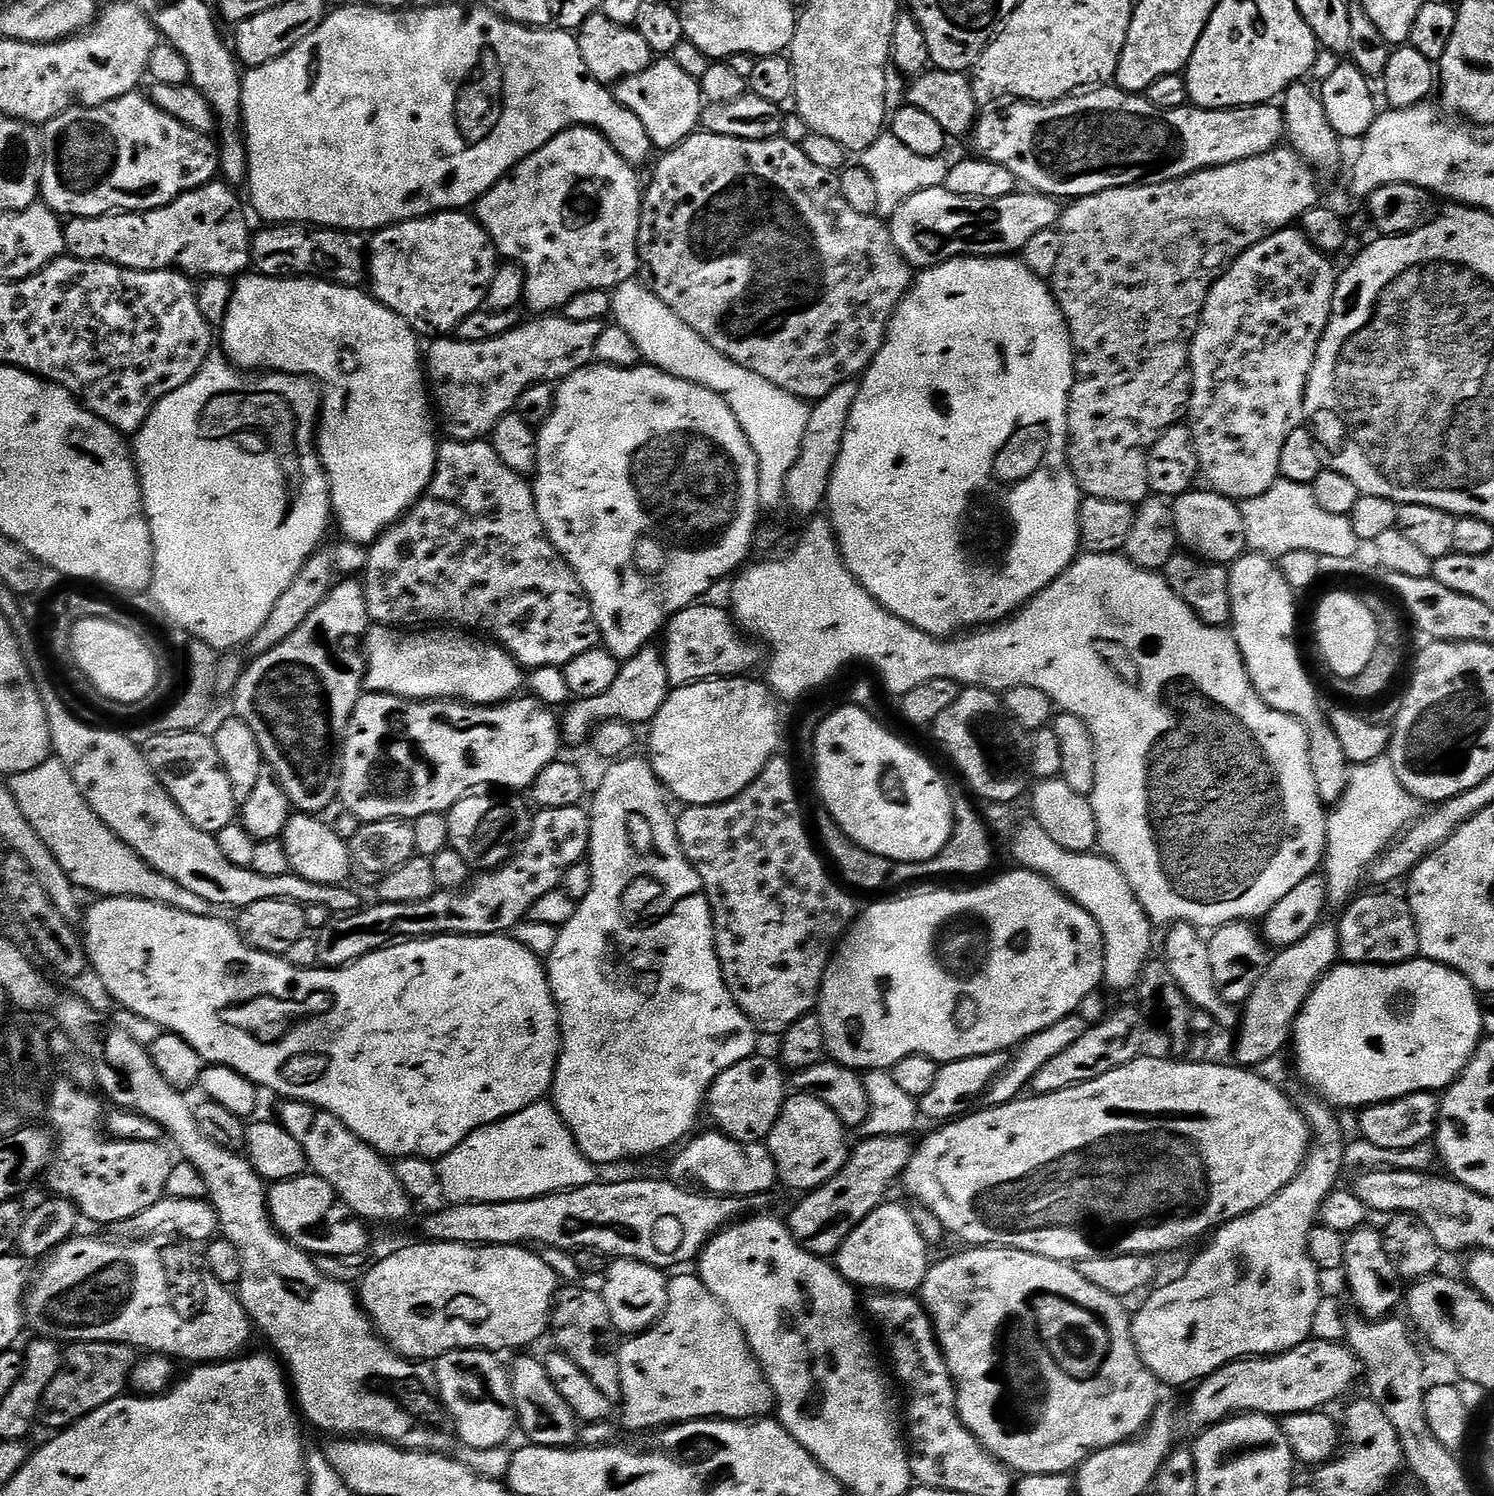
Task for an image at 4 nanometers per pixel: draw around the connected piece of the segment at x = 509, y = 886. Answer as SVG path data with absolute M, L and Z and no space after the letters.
M583 807L562 810L541 808L532 817L532 832L516 849L512 859L499 868L473 875L465 887L459 890L438 890L430 898L426 898L426 902L376 902L373 903L373 908L364 906L359 912L337 915L316 936L320 964L326 968L342 968L345 964L353 964L355 960L362 959L366 954L386 948L389 944L403 944L405 940L422 940L430 936L503 936L511 933L512 929L528 919L530 906L534 906L534 902L538 902L542 894L550 894L550 890L561 887L566 870L587 857L591 829L589 813Z

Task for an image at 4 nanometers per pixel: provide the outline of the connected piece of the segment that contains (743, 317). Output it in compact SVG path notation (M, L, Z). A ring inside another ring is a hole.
M697 130L677 148L665 151L661 156L664 157L660 161L655 161L657 164L652 172L652 181L649 184L647 181L642 192L640 229L636 243L640 251L640 263L652 275L650 287L656 296L662 298L662 302L670 306L670 310L674 310L674 314L678 314L678 318L690 326L690 330L706 338L714 350L805 402L821 400L830 394L830 390L842 386L848 380L856 380L867 372L888 336L892 315L914 283L914 269L894 246L891 227L879 215L867 216L853 210L842 198L839 175L822 170L822 166L806 158L801 145L792 144L783 138L743 140Z

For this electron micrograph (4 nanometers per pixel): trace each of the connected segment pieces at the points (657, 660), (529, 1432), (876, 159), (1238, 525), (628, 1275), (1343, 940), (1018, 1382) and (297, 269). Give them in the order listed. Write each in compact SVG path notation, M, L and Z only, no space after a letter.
M645 646L634 658L623 661L618 678L614 678L614 686L606 690L606 694L598 694L598 698L576 700L562 716L562 736L565 741L580 744L589 739L590 733L605 720L625 720L627 724L647 725L658 714L668 696L670 685L661 649L656 646Z
M520 1354L510 1364L512 1382L512 1401L516 1407L516 1423L519 1431L524 1431L528 1444L537 1444L547 1448L571 1448L578 1440L578 1421L575 1414L566 1406L562 1394L554 1390L554 1382L550 1382L550 1374L546 1374L543 1359Z
M881 134L869 148L864 149L862 159L864 159L862 167L876 184L878 213L884 218L891 218L894 210L898 210L898 206L902 206L906 198L914 198L914 194L922 190L944 187L950 167L949 161L944 156L914 154L914 150L908 149L904 143L898 142L898 138L894 138L891 134Z
M1193 490L1177 496L1172 510L1176 523L1176 534L1179 543L1191 555L1210 564L1231 566L1245 555L1248 543L1246 542L1246 526L1242 522L1242 514L1237 501L1229 500L1219 492Z
M613 1259L604 1276L602 1295L610 1322L617 1333L624 1332L625 1337L639 1336L653 1328L660 1320L660 1315L668 1305L669 1277L653 1264L641 1260Z
M1376 890L1373 896L1360 894L1339 913L1340 956L1350 964L1401 964L1420 956L1414 914L1403 895Z
M968 1246L963 1249L965 1252L960 1252L957 1256L948 1256L945 1260L940 1260L931 1265L926 1274L926 1278L922 1282L918 1293L918 1299L923 1304L924 1309L928 1311L928 1316L932 1319L932 1329L936 1332L936 1340L940 1343L940 1349L946 1360L946 1366L952 1375L952 1381L956 1387L956 1409L962 1418L962 1422L970 1430L970 1434L974 1434L974 1438L978 1438L978 1442L985 1450L995 1458L1000 1460L1007 1468L1011 1468L1013 1473L1033 1476L1034 1474L1062 1474L1063 1472L1071 1473L1079 1468L1080 1463L1089 1456L1092 1452L1097 1452L1103 1448L1109 1448L1115 1444L1121 1444L1134 1436L1140 1435L1144 1428L1152 1421L1152 1416L1155 1414L1158 1401L1161 1399L1161 1385L1158 1383L1156 1376L1142 1362L1142 1358L1136 1349L1136 1343L1132 1337L1132 1316L1130 1312L1124 1309L1125 1301L1114 1294L1106 1294L1106 1290L1098 1290L1098 1286L1094 1286L1091 1282L1086 1282L1086 1278L1082 1278L1079 1267L1073 1266L1071 1263L1063 1260L1051 1260L1050 1258L1042 1258L1038 1254L1030 1254L1023 1252L1017 1248L997 1248L995 1246Z
M310 224L264 226L252 237L251 267L261 276L329 280L331 284L354 288L365 283L368 249L365 237L359 232L318 228Z

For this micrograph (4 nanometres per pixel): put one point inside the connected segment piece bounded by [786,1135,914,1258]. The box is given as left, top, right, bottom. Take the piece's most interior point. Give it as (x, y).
(823, 1219)

